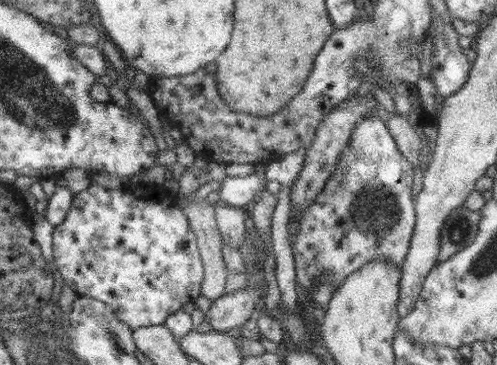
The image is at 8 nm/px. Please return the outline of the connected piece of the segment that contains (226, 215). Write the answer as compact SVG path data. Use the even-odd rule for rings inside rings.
M216 206L214 213L223 243L238 251L238 246L242 245L242 238L250 226L248 210Z

